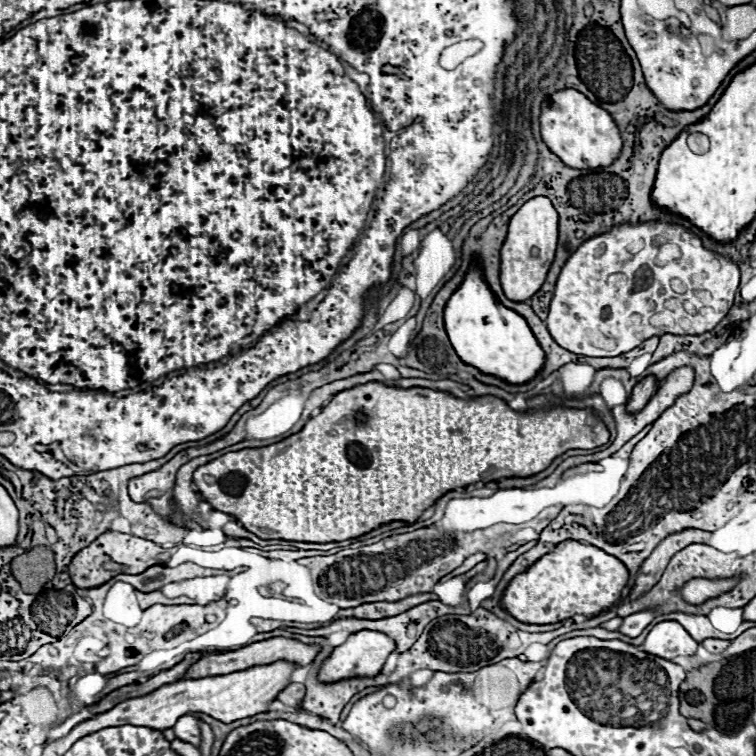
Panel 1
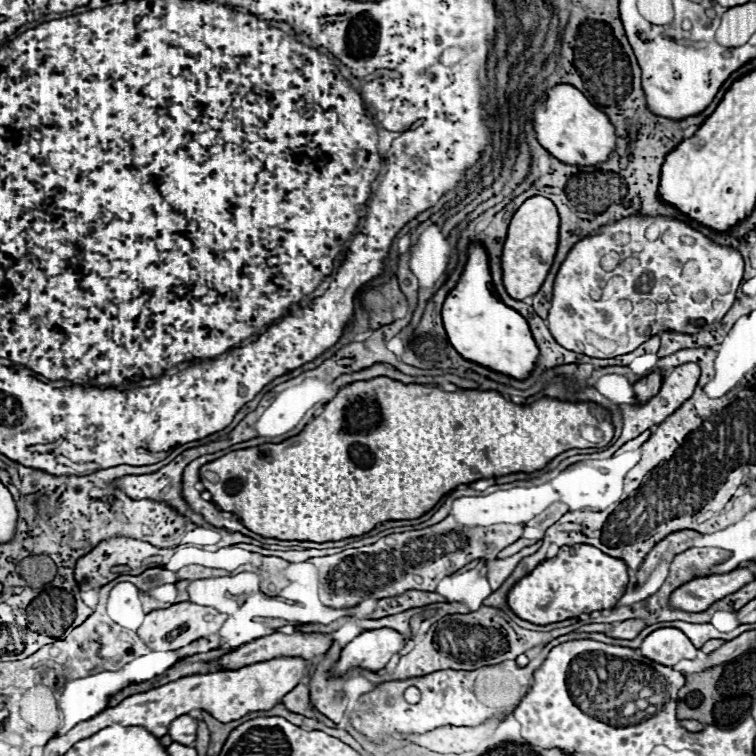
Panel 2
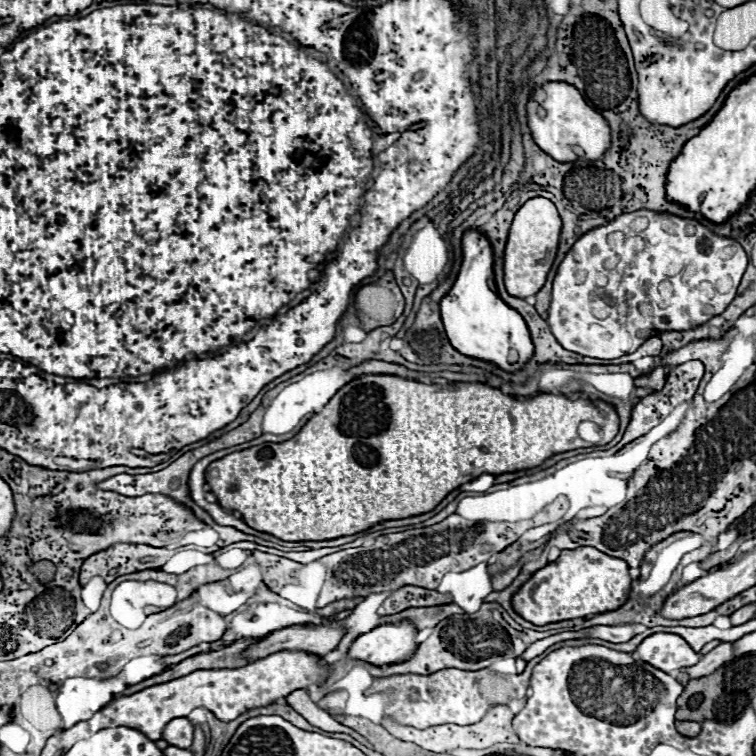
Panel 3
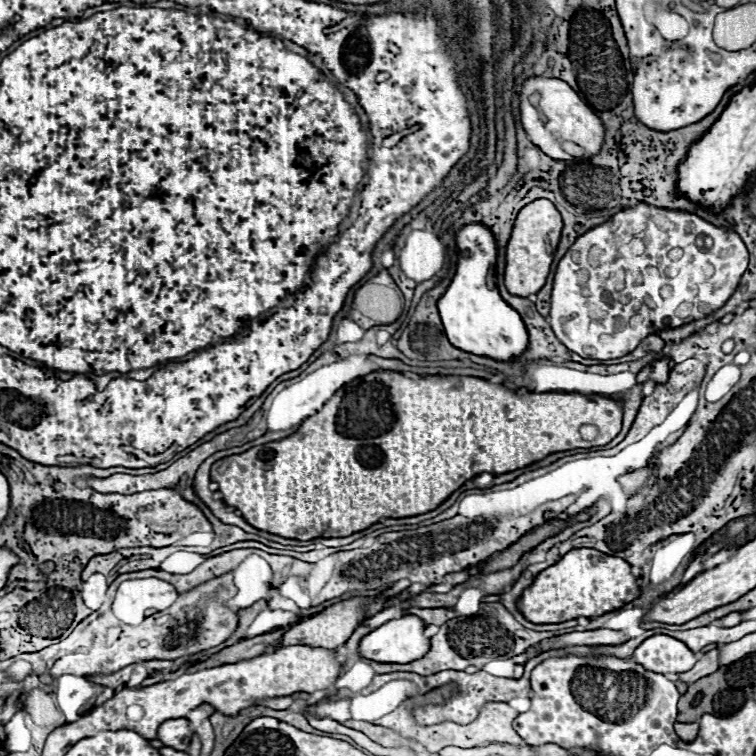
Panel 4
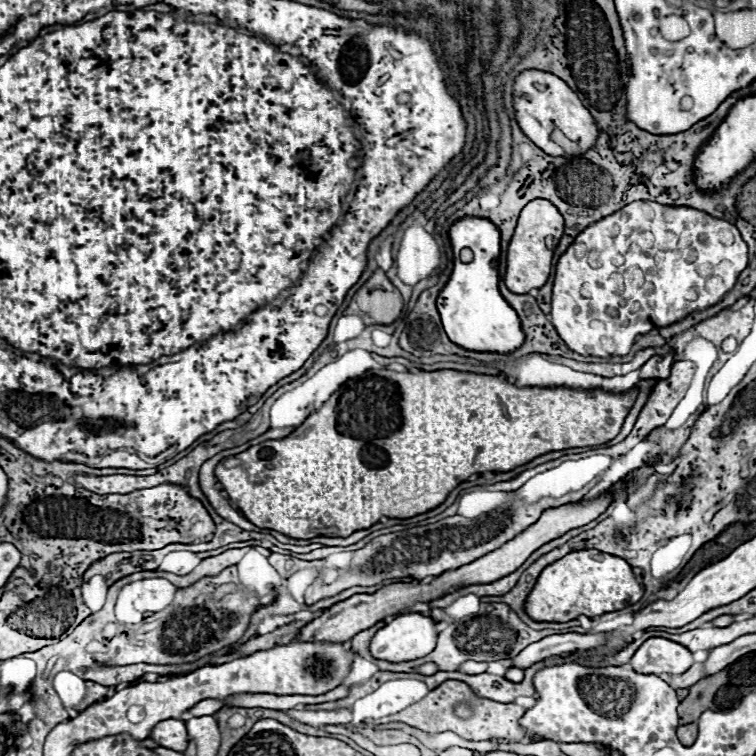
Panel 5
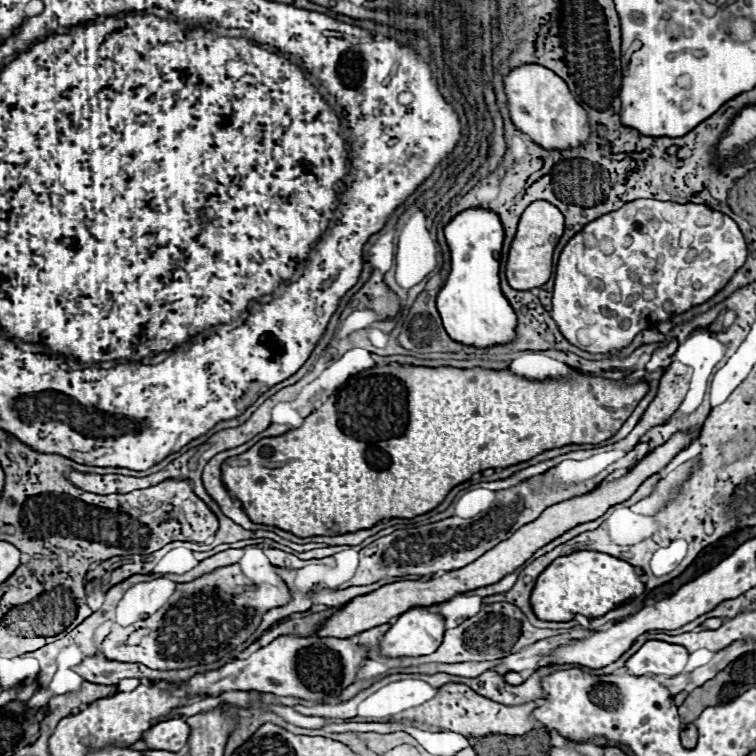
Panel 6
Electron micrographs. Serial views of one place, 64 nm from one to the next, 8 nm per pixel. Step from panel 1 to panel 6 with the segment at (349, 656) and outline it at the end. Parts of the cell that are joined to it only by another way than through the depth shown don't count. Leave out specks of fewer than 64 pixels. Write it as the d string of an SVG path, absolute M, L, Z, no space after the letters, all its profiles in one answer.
M414 606L404 612L380 642L380 654L398 658L416 658L432 654L442 644L446 632L444 616L430 612L430 606Z

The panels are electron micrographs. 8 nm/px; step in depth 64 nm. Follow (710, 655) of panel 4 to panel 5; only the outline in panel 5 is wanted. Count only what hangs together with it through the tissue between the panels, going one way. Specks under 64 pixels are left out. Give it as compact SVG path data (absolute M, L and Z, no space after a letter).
M694 664L688 672L684 674L678 674L678 676L666 676L666 682L674 688L674 690L680 690L680 688L690 688L694 686L702 676L702 664Z

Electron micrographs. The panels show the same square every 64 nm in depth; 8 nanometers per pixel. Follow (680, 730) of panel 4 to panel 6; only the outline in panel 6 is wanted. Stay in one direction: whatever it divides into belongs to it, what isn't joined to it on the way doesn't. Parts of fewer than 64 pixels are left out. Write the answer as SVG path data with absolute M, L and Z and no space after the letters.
M688 724L684 730L682 730L682 744L686 748L694 748L696 746L696 738L698 738L698 732L696 732L696 726L694 724Z

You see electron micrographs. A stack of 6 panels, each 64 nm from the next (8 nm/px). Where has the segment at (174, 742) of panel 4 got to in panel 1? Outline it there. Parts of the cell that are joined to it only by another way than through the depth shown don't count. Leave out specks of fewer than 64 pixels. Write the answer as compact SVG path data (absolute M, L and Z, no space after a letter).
M190 714L186 716L180 716L178 722L174 724L174 734L178 740L186 740L194 746L200 744L200 726L198 726L198 720Z

